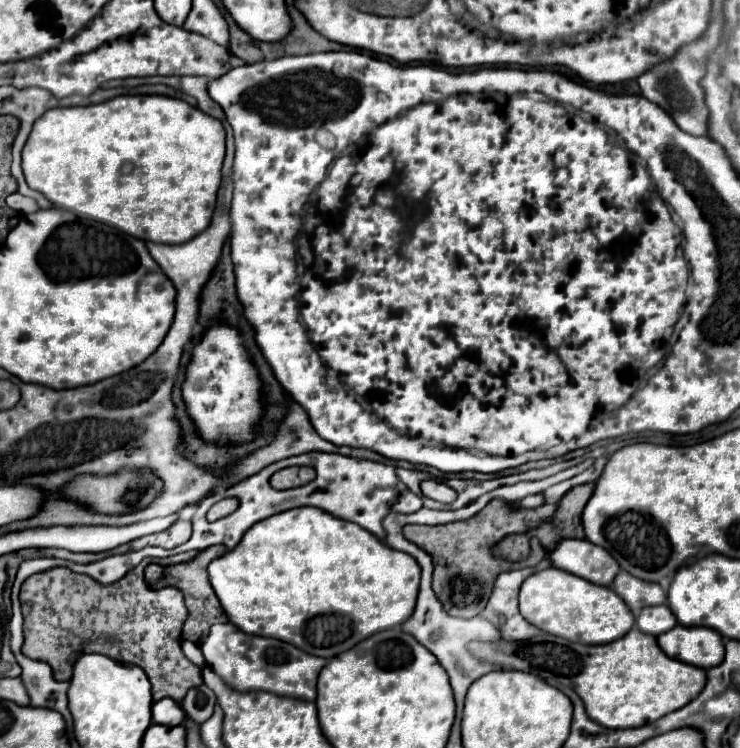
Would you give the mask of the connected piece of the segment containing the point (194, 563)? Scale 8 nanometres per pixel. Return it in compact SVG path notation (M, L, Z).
M210 546L206 550L202 550L194 560L184 562L184 564L176 564L176 566L158 566L158 564L150 564L144 574L146 574L146 584L150 588L162 588L162 586L174 586L184 594L186 600L186 608L188 608L188 618L184 622L182 628L182 638L190 640L194 644L202 644L206 640L206 634L210 630L210 626L214 626L216 622L226 622L228 616L224 614L210 582L208 582L208 574L206 568L212 560L216 560L218 556L222 556L226 552L224 546Z

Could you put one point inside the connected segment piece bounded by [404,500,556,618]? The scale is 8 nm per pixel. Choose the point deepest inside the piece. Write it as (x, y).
(464, 567)

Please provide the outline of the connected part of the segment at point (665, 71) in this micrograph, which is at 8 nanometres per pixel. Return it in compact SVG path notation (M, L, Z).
M716 12L716 18L712 20L712 28L708 28L702 38L688 42L686 46L680 46L678 54L674 54L672 58L664 58L660 64L656 64L654 68L648 68L638 78L642 96L656 102L660 108L664 108L684 132L690 132L694 136L706 136L708 108L704 104L704 92L698 82L706 74L704 62L706 62L706 56L716 48L716 44L720 40L720 30L722 30L722 24L720 24L720 16Z

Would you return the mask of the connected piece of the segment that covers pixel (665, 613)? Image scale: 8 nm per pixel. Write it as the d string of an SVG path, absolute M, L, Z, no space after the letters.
M666 604L644 608L636 618L636 628L650 636L660 636L666 630L672 630L674 626L676 626L676 618L674 614L670 614L670 608Z

